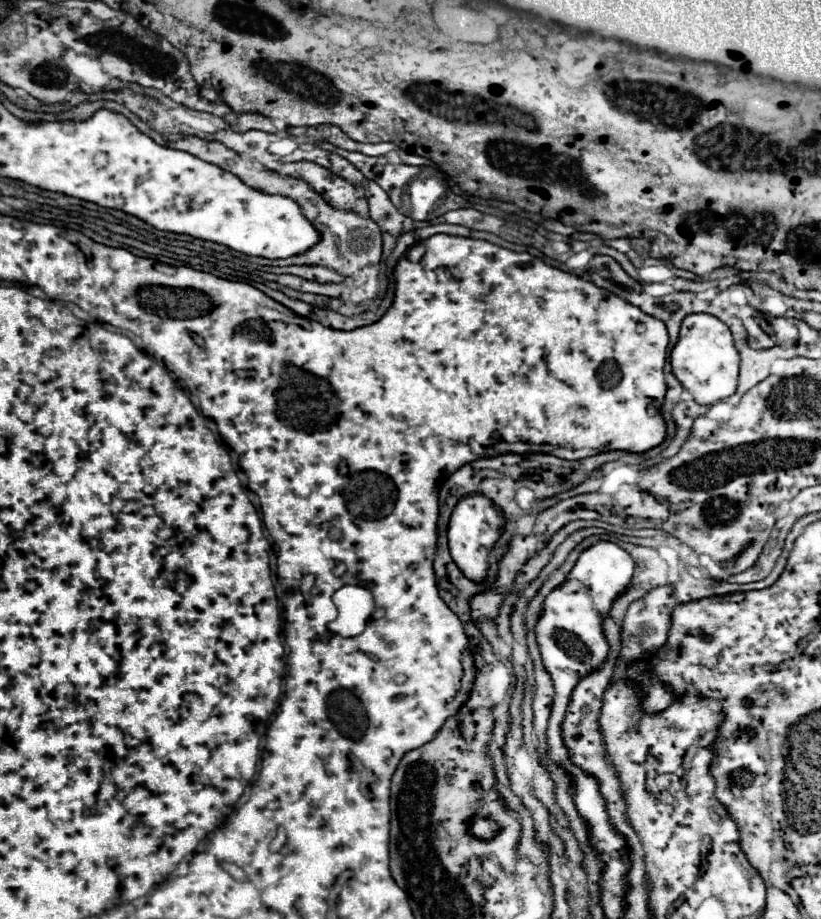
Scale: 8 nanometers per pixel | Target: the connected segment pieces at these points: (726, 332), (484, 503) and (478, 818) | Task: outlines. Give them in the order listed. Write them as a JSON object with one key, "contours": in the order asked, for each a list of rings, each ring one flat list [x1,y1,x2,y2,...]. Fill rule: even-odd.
{"contours":[[[693,314,681,322,679,342,671,350,671,368,675,378,693,394,699,404,719,402,737,390,739,352,735,348,731,330,711,314]],[[473,492,465,494,453,508,451,518,449,518,449,528,447,528,447,542,449,542,449,552,457,568,475,584,481,584,487,578,489,572,489,552,497,544,501,536,501,528,505,524,503,512,497,504,493,504,487,496]],[[473,814,469,820,467,820,467,834,477,838,477,840,483,840,483,842,489,842,493,840,497,834,501,832,501,826,489,818,489,816,481,816,481,814]]]}

